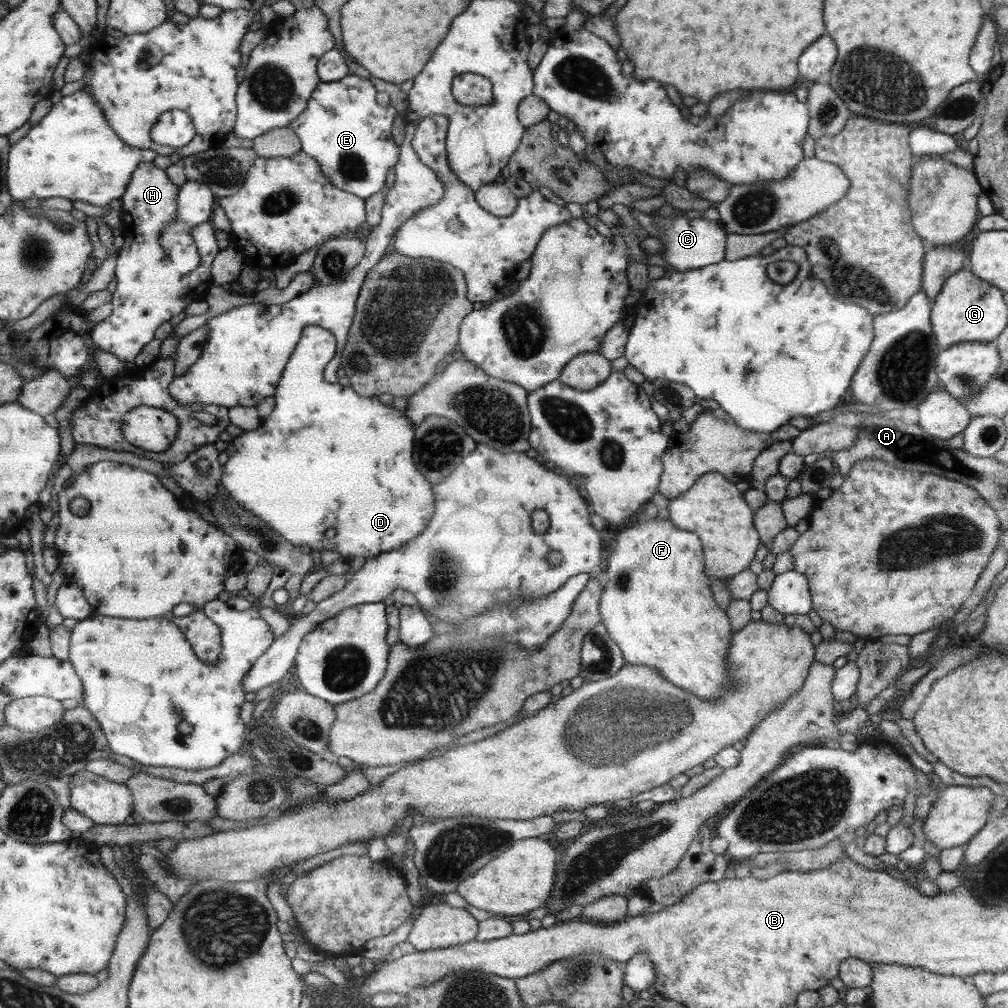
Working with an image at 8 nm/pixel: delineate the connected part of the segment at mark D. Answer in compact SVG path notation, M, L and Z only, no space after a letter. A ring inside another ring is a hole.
M307 326L301 330L301 337L290 355L286 366L282 372L282 377L276 385L274 400L275 405L270 416L261 421L261 425L256 430L244 431L241 435L234 437L233 445L236 447L236 454L230 456L223 464L221 484L222 489L227 491L233 500L244 506L246 510L252 512L260 520L266 522L272 529L277 530L288 542L294 546L309 550L331 550L341 554L342 557L350 557L354 560L373 557L374 555L394 550L408 542L411 538L416 538L434 516L434 493L432 484L422 476L416 466L412 464L412 450L414 450L414 429L415 425L405 415L405 410L400 411L392 404L386 405L376 399L376 396L362 398L354 392L352 387L348 388L337 384L330 384L323 378L324 367L335 355L335 336L319 326ZM334 528L336 536L326 538L326 530Z

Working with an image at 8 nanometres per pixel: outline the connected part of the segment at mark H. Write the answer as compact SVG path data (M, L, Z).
M153 162L140 163L134 169L124 194L119 198L122 201L120 211L123 214L123 246L115 265L117 287L109 301L114 305L114 310L112 310L112 315L109 318L98 322L91 330L91 341L97 348L107 352L109 357L113 356L123 362L135 362L137 355L142 352L142 348L154 340L154 332L161 324L182 313L192 302L204 300L207 290L212 286L210 280L211 267L220 249L214 235L215 229L210 222L197 224L191 230L198 256L200 256L200 265L198 265L198 269L188 275L174 267L161 248L160 242L158 242L162 230L171 224L173 218L177 218L179 189L178 185L173 184L168 179L165 169L158 168Z

